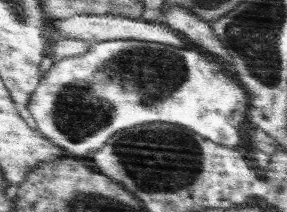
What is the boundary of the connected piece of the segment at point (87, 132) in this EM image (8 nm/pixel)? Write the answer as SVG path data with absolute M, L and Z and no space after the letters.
M110 40L94 42L93 46L82 55L74 55L54 62L51 68L44 74L42 83L32 92L32 99L27 104L30 113L36 121L36 129L50 141L55 142L62 149L68 151L70 155L86 155L90 151L100 149L114 133L134 127L134 125L142 125L142 123L152 123L152 121L164 121L164 123L176 123L199 133L202 137L208 138L210 141L218 142L220 145L231 146L236 148L240 146L240 135L238 135L238 125L240 129L246 123L246 113L250 111L250 98L247 90L238 87L238 79L234 79L234 73L230 73L220 60L209 56L208 54L198 51L194 47L180 48L163 43L154 43L153 41L140 40Z

